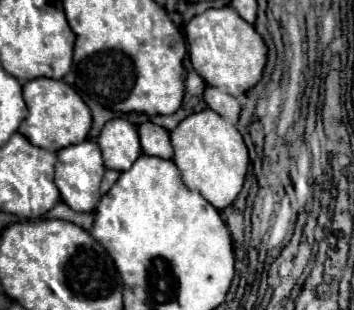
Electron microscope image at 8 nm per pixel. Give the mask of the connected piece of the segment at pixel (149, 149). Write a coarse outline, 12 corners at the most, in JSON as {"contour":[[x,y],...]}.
{"contour":[[150,121],[138,125],[146,155],[172,159],[170,135]]}

